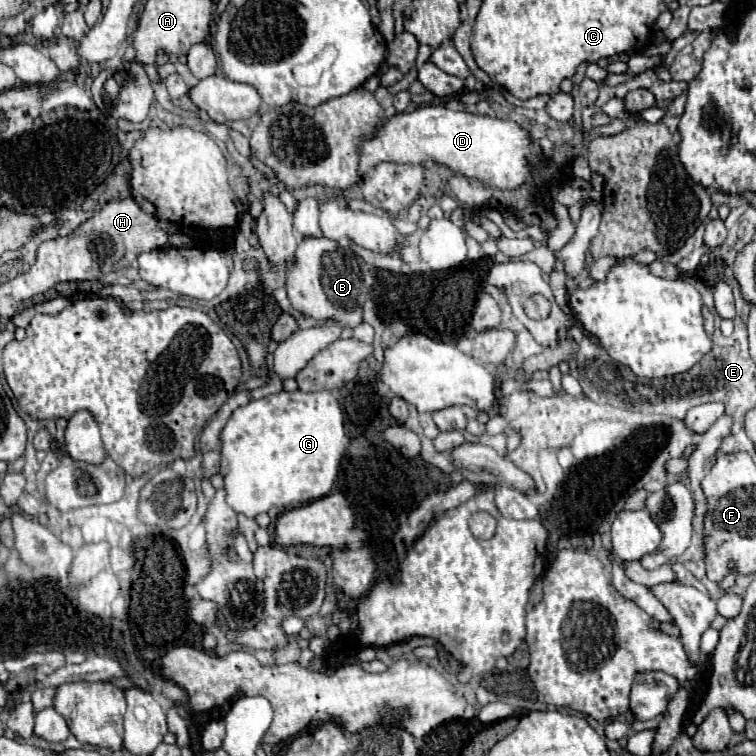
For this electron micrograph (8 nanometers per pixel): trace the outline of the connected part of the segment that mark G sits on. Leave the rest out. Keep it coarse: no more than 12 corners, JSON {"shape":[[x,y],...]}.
{"shape":[[332,391],[232,413],[226,501],[250,519],[328,495],[350,441]]}

